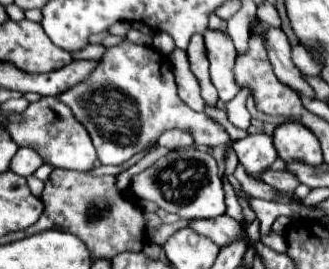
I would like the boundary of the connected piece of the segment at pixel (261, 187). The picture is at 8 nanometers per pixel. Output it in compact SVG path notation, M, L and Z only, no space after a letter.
M239 163L233 174L242 185L243 190L252 197L266 201L274 201L279 196L279 191L263 181L256 182L255 179L248 177L244 166Z

